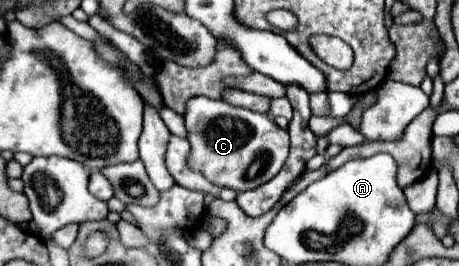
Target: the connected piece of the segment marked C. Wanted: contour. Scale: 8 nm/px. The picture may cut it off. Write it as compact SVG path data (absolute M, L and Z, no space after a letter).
M196 96L186 104L184 122L190 142L188 166L220 188L232 188L236 192L258 188L274 178L288 158L288 132L276 126L268 114L236 108L224 100Z

